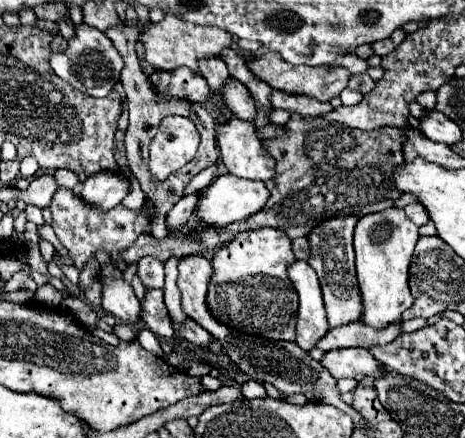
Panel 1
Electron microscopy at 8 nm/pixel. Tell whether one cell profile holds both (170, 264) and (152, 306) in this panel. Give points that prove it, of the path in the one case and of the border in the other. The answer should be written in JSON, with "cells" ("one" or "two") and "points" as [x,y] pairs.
{"cells":"two","points":[[163,290],[165,305],[167,306],[167,311],[169,311],[169,315],[172,317],[173,323]]}

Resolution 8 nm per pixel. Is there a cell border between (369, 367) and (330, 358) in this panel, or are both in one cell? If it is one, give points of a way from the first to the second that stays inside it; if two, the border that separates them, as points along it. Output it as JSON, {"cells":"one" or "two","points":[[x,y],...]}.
{"cells":"one","points":[[349,359]]}

